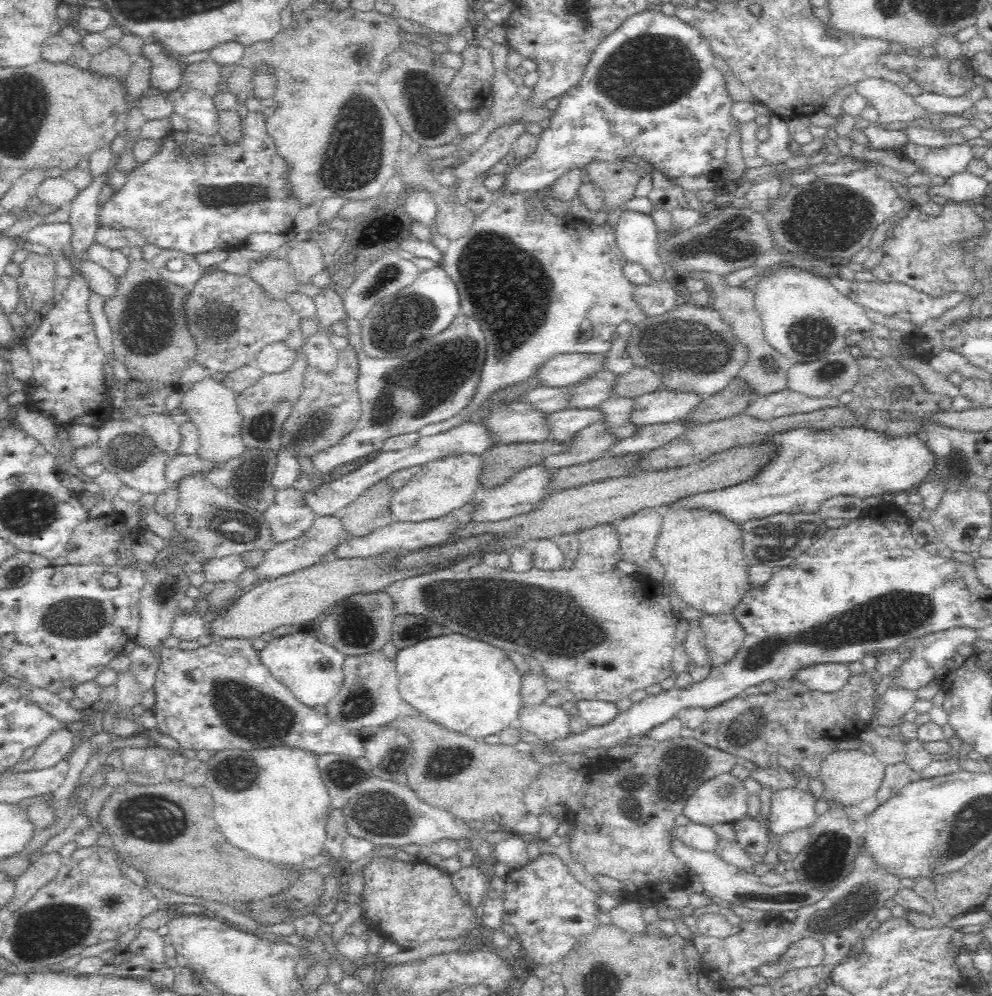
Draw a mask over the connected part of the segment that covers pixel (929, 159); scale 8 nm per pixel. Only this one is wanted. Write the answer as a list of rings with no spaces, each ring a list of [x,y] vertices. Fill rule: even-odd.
[[[912,143],[904,146],[902,152],[927,172],[944,178],[966,171],[967,164],[973,157],[971,146],[966,143],[960,146],[950,143],[944,148],[928,148]]]

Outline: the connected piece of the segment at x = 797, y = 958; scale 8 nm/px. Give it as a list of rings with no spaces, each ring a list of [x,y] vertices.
[[[804,938],[798,940],[790,949],[789,952],[785,955],[784,960],[782,960],[781,964],[774,969],[774,967],[763,967],[763,974],[768,978],[774,978],[774,976],[778,976],[778,974],[782,974],[784,970],[788,970],[788,968],[800,968],[806,966],[815,966],[817,961],[822,959],[823,951],[822,945],[818,940]]]

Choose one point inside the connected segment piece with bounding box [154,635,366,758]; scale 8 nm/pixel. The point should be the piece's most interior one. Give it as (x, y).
(221, 697)

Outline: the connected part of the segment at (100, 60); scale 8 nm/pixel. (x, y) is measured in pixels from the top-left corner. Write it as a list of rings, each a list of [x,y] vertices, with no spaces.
[[[114,44],[109,50],[91,55],[88,64],[90,72],[123,79],[133,64],[133,58],[124,53],[124,49]]]

